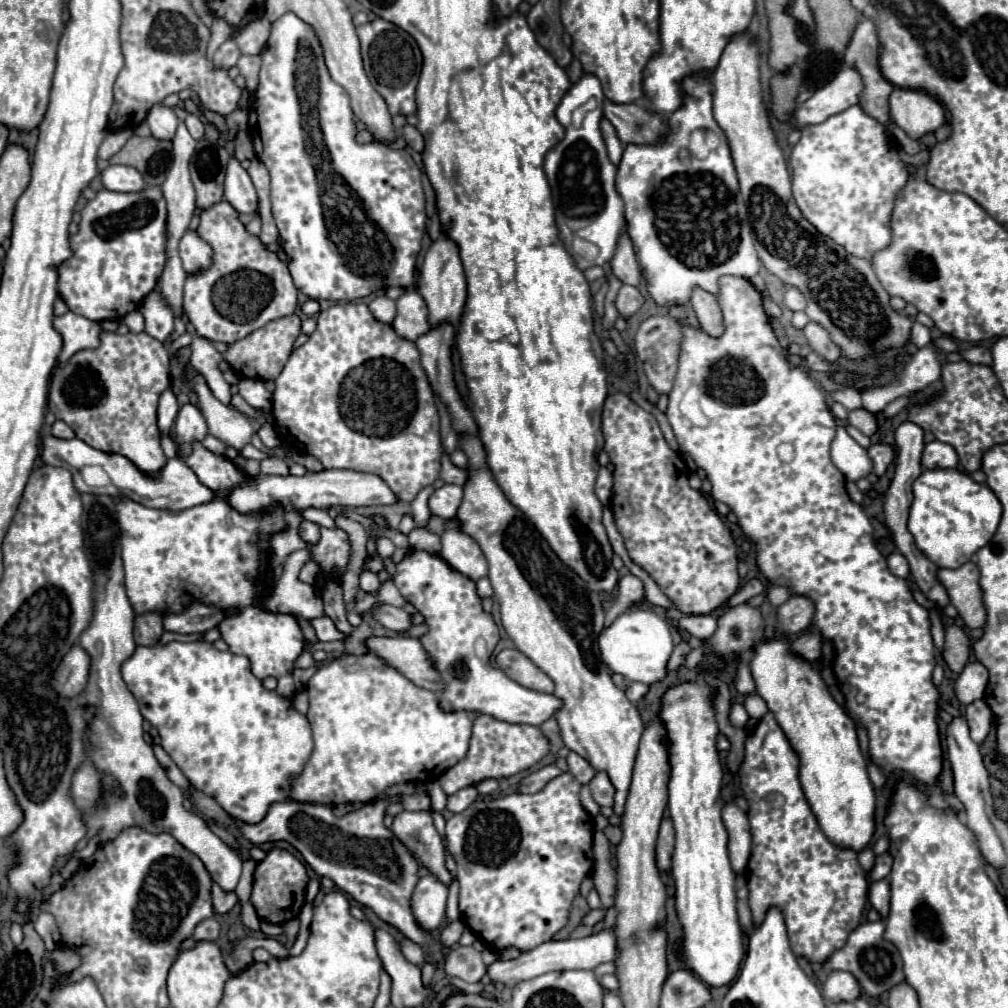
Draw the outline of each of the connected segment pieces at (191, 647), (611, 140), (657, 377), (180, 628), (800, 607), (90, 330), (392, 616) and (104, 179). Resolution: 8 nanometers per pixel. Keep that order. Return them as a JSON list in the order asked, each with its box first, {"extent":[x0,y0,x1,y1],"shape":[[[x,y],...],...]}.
[{"extent":[121,641,313,823],"shape":[[[171,641],[167,645],[137,647],[133,657],[123,663],[121,673],[135,699],[139,699],[141,715],[157,727],[163,749],[171,755],[189,783],[205,795],[217,797],[217,803],[231,817],[243,823],[259,823],[271,803],[289,797],[289,783],[301,773],[313,749],[311,727],[307,717],[301,715],[291,701],[261,685],[249,671],[249,659],[219,651],[205,641]]]},{"extent":[601,117,625,167],"shape":[[[605,117],[601,119],[601,133],[603,133],[605,145],[607,145],[607,153],[609,153],[611,163],[613,163],[615,167],[619,167],[625,145],[623,145],[623,143],[621,143],[621,139],[617,137],[617,131],[615,131],[615,127],[611,125],[611,121],[607,121]]]},{"extent":[635,315,681,395],"shape":[[[669,315],[665,317],[649,317],[647,321],[641,323],[637,337],[635,337],[635,351],[639,355],[639,359],[643,361],[643,369],[647,373],[649,383],[653,385],[653,389],[661,395],[669,395],[669,391],[673,389],[673,379],[677,373],[677,359],[679,359],[679,343],[681,343],[681,327],[675,319],[671,319]]]},{"extent":[165,603,225,635],"shape":[[[195,603],[179,615],[165,615],[165,629],[173,633],[183,633],[183,635],[205,633],[217,627],[223,617],[225,617],[223,611],[203,603]]]},{"extent":[777,595,815,635],"shape":[[[797,595],[789,597],[789,601],[777,609],[779,631],[783,635],[795,635],[805,631],[811,625],[813,611],[815,607],[807,597],[797,597]]]},{"extent":[53,311,101,361],"shape":[[[67,311],[65,315],[53,319],[53,327],[63,339],[59,361],[67,361],[71,355],[75,355],[81,349],[99,347],[101,327],[97,321],[89,321],[73,311]]]},{"extent":[371,605,411,631],"shape":[[[393,605],[375,607],[371,611],[371,617],[391,631],[407,631],[411,627],[411,617],[403,609],[393,607]]]},{"extent":[99,165,145,191],"shape":[[[109,165],[99,173],[101,183],[109,191],[141,191],[145,189],[145,181],[137,175],[137,169],[125,165]]]}]

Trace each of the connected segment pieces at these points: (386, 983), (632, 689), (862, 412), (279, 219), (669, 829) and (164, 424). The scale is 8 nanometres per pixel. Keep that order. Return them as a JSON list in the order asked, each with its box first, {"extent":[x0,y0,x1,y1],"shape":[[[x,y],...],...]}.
[{"extent":[375,969,391,1007],"shape":[[[383,969],[381,971],[381,987],[379,987],[379,995],[377,995],[375,1007],[387,1007],[389,1005],[389,997],[391,997],[391,977]]]},{"extent":[627,683,649,703],"shape":[[[629,683],[629,687],[627,687],[627,699],[631,703],[637,703],[643,695],[647,695],[647,691],[649,691],[649,687],[645,683]]]},{"extent":[847,409,877,437],"shape":[[[853,409],[849,411],[849,417],[847,417],[847,423],[857,427],[863,435],[871,437],[875,431],[877,431],[877,421],[875,421],[875,415],[869,413],[867,409]]]},{"extent":[249,11,427,301],"shape":[[[287,11],[279,19],[271,23],[271,35],[267,41],[267,47],[261,53],[261,71],[259,71],[259,87],[255,91],[255,101],[253,109],[249,111],[249,135],[253,139],[257,157],[265,163],[271,175],[271,205],[273,205],[273,215],[275,223],[279,227],[279,233],[285,241],[285,253],[289,257],[289,271],[293,275],[295,287],[309,295],[311,299],[331,299],[331,301],[353,301],[359,297],[367,297],[375,291],[381,291],[385,287],[403,287],[403,289],[413,289],[415,287],[415,263],[417,263],[417,253],[421,247],[421,237],[425,231],[425,221],[427,215],[423,217],[423,207],[425,207],[425,195],[421,187],[421,171],[411,159],[407,151],[397,151],[379,143],[357,143],[355,139],[355,121],[353,121],[353,111],[349,105],[349,95],[341,85],[337,85],[325,65],[323,59],[323,47],[317,39],[317,33],[313,27],[305,21],[301,21],[293,11]]]},{"extent":[657,817,675,871],"shape":[[[667,817],[667,819],[661,821],[659,839],[657,839],[657,867],[661,871],[669,871],[671,869],[673,845],[675,845],[675,829],[673,829],[673,821]]]},{"extent":[157,389,179,435],"shape":[[[171,389],[163,391],[161,397],[159,397],[159,407],[157,407],[157,427],[159,427],[161,435],[169,435],[171,433],[175,417],[177,417],[177,411],[179,411],[179,403],[177,403],[173,391]]]}]

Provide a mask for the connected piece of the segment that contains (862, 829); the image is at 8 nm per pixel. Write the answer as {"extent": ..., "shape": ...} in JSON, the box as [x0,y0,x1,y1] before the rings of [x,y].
{"extent":[749,639,875,853],"shape":[[[785,639],[757,643],[749,665],[751,665],[755,685],[757,685],[757,695],[761,695],[765,699],[769,711],[773,711],[773,715],[777,715],[777,723],[781,723],[781,729],[785,731],[793,751],[799,757],[799,781],[801,781],[805,797],[819,821],[821,831],[827,835],[827,839],[833,845],[837,845],[841,849],[849,847],[857,853],[863,851],[875,833],[875,793],[873,793],[873,783],[869,781],[869,775],[867,775],[867,763],[859,749],[855,723],[835,703],[835,699],[827,691],[823,679],[819,677],[819,671],[813,669],[809,661],[795,657],[789,651],[789,643]]]}

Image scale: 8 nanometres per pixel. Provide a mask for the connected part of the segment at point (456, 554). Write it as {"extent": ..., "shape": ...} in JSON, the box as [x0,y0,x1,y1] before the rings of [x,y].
{"extent":[441,519,487,579],"shape":[[[459,519],[445,521],[441,543],[443,543],[441,557],[451,567],[455,567],[457,571],[471,579],[481,579],[487,575],[487,561],[483,557],[483,551],[473,537],[461,531]]]}

